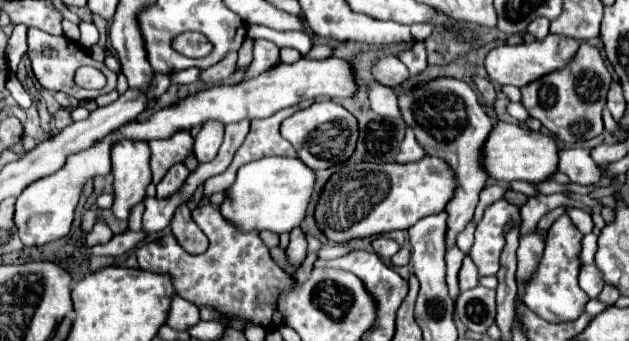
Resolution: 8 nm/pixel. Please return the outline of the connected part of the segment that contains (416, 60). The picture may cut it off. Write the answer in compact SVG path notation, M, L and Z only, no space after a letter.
M416 41L412 49L404 49L398 53L398 59L410 69L410 75L418 75L427 67L427 52L424 41Z

